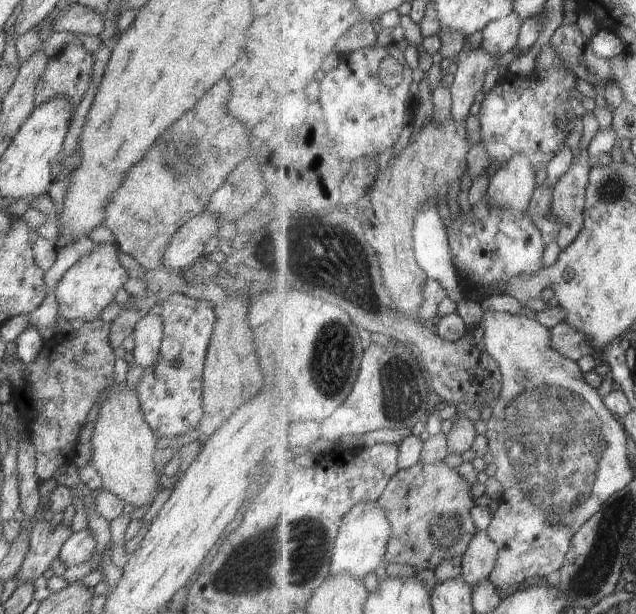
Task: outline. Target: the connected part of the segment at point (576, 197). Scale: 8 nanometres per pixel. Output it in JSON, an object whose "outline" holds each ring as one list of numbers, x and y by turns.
{"outline":[[590,147,580,149,569,170,560,177,554,188,554,213,562,219,558,241,565,250,575,242,586,223,587,189,593,169]]}

